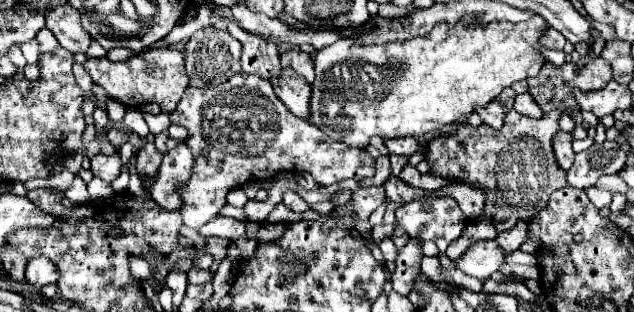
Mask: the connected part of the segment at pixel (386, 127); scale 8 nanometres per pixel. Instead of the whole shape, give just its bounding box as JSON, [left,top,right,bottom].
[311,16,545,148]

